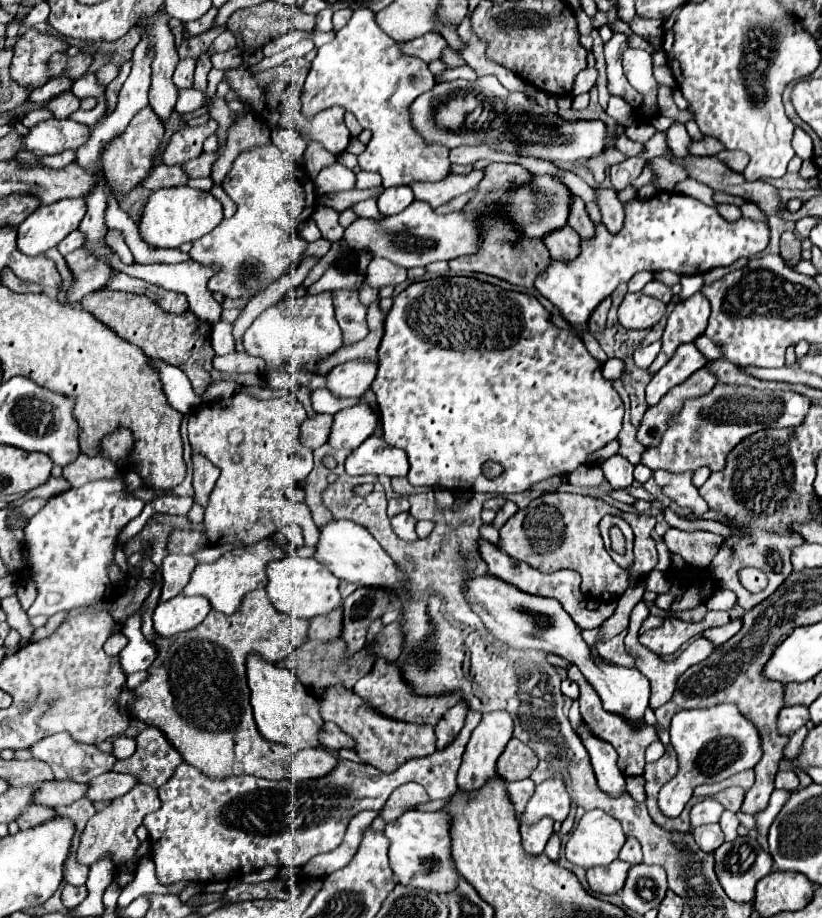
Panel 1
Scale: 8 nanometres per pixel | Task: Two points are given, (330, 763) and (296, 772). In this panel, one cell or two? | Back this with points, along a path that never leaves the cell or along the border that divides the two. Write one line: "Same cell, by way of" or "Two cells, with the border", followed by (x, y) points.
Same cell, by way of (313, 767)

